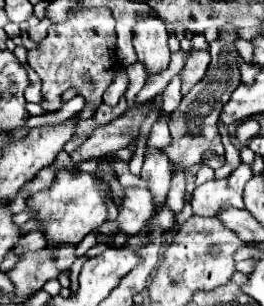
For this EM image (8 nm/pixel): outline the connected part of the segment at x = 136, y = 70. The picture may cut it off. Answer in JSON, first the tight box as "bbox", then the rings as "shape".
{"bbox":[126,63,146,107],"shape":[[[134,63],[134,65],[128,65],[126,67],[126,71],[128,71],[128,79],[130,79],[130,85],[128,85],[128,89],[126,89],[126,99],[128,99],[128,107],[132,107],[134,105],[134,101],[136,101],[136,93],[144,87],[144,83],[146,83],[146,73],[144,73],[144,67],[140,65],[140,63]]]}

